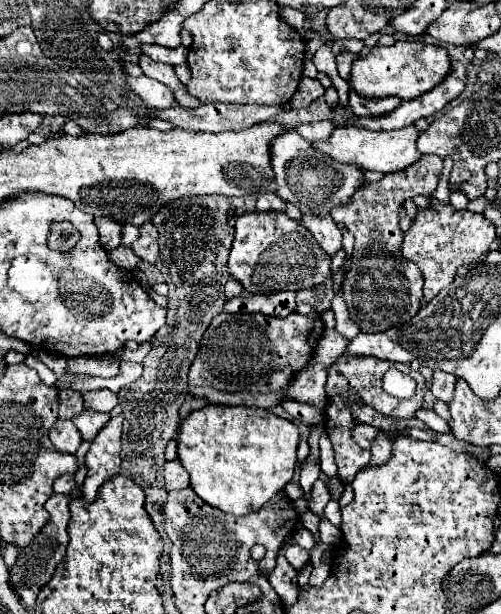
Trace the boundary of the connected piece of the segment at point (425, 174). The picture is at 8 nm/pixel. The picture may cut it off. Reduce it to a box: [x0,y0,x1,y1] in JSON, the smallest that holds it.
[331,155,443,333]

